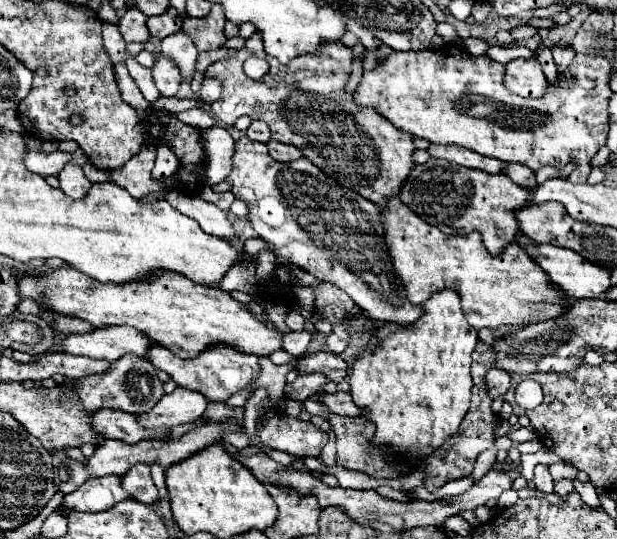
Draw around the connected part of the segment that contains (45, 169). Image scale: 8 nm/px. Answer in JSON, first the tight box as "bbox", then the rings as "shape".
{"bbox":[23,149,87,177],"shape":[[[27,149],[23,155],[23,163],[29,171],[41,175],[41,177],[49,177],[49,175],[59,175],[59,171],[65,167],[65,163],[69,163],[71,159],[79,161],[79,165],[87,163],[87,157],[81,149],[77,149],[75,153],[63,153],[63,151],[53,151],[53,153],[43,153],[43,151],[33,151]]]}

